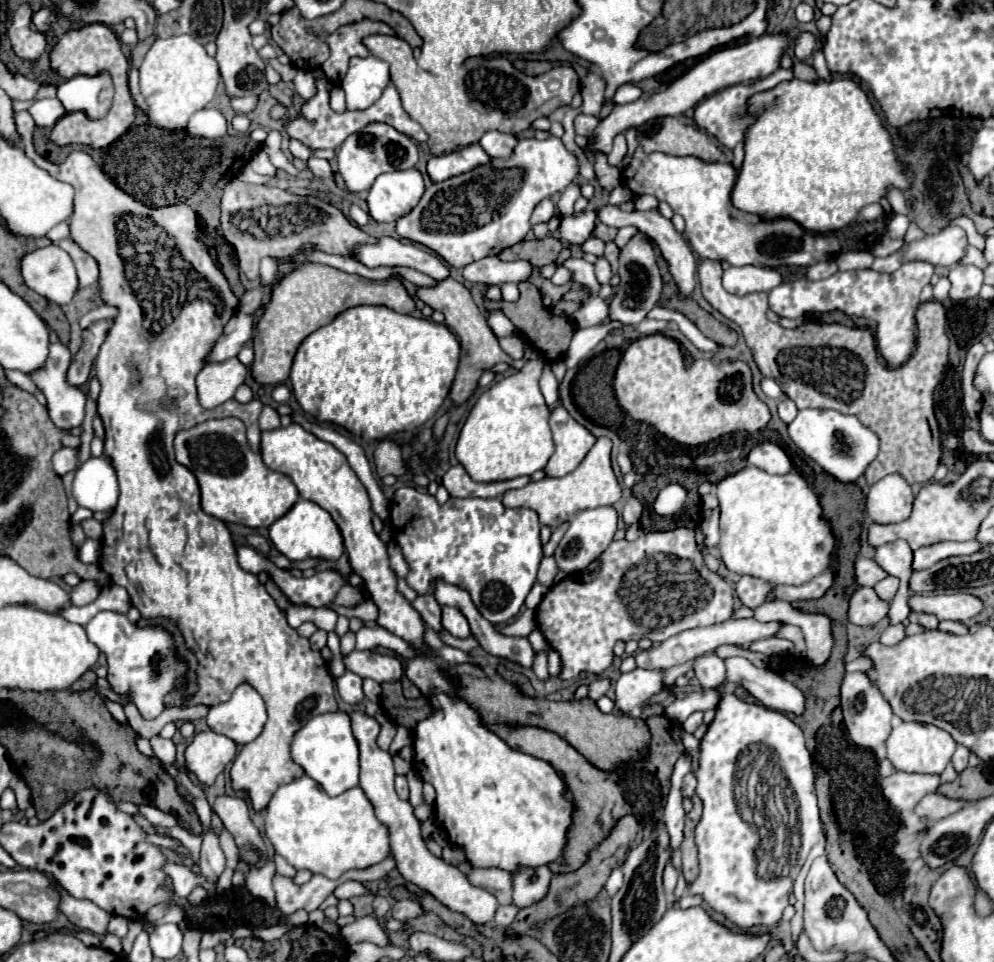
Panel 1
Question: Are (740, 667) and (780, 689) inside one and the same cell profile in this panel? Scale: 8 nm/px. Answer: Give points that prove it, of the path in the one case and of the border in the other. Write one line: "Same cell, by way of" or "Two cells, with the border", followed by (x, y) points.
Same cell, by way of (760, 681)

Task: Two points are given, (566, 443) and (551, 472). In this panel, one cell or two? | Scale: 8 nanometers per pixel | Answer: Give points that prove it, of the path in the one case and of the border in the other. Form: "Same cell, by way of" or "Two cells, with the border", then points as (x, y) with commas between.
Same cell, by way of (566, 456)

